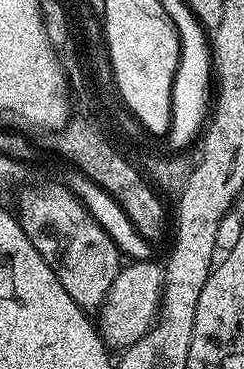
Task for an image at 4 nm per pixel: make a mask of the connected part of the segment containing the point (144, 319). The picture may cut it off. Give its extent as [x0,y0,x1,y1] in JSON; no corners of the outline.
[98,261,165,351]

